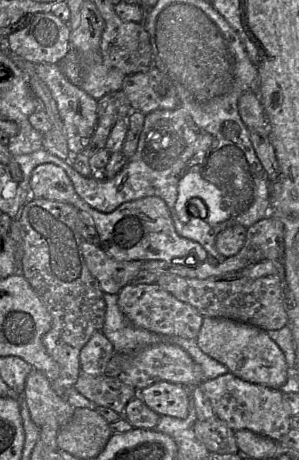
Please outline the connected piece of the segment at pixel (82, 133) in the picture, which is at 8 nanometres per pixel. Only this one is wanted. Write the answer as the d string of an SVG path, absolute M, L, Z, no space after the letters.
M29 63L34 65L35 74L47 84L55 99L67 135L69 151L73 155L81 153L89 146L97 124L97 100L70 83L57 64Z

